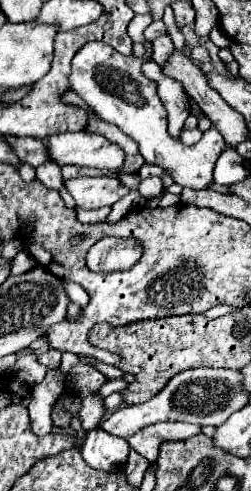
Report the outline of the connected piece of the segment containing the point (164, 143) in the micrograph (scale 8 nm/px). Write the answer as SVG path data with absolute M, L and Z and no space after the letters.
M145 41L145 55L142 58L123 56L103 42L85 44L73 58L73 74L69 78L71 88L97 112L105 122L119 126L125 134L137 140L141 156L147 164L155 164L167 170L175 184L191 190L205 190L213 182L213 168L221 152L227 148L215 128L209 128L202 138L193 144L179 144L167 132L167 112L157 96L157 84L141 74L141 64L148 61L153 53L152 42Z

